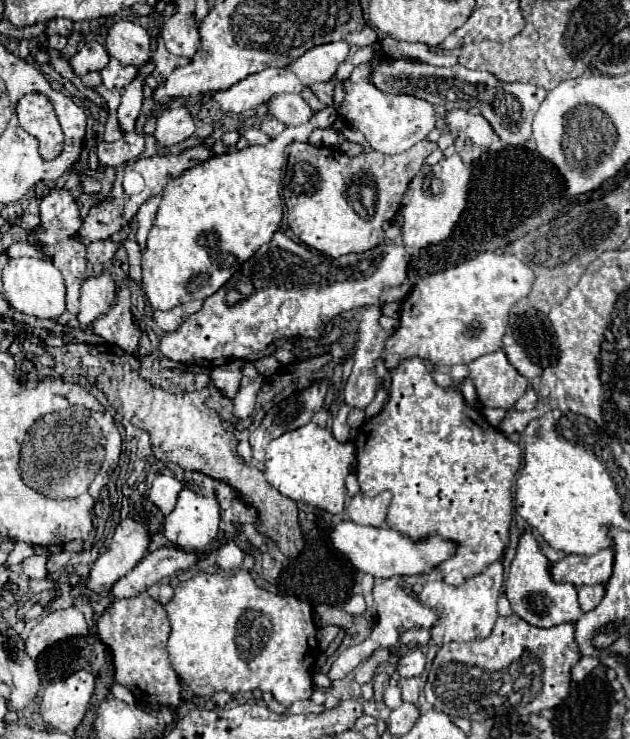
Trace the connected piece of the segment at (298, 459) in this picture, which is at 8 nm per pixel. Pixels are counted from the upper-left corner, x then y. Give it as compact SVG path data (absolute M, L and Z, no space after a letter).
M309 422L307 426L285 432L283 436L271 440L265 454L263 474L265 480L283 496L323 508L331 514L339 514L343 512L345 504L345 476L349 474L351 462L355 462L355 448L351 442L341 444L327 428Z

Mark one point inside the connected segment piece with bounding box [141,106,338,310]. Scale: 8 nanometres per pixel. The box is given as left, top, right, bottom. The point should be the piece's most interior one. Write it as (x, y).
(212, 218)

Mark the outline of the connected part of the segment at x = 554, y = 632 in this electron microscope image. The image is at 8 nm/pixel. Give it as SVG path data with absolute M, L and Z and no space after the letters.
M517 614L505 618L499 616L491 636L485 640L449 642L439 648L425 684L425 698L439 712L451 718L461 716L469 720L485 720L493 718L493 714L539 714L545 708L555 708L569 694L571 666L579 658L581 654L575 642L575 626L571 622L563 622L553 628L537 628L527 624Z

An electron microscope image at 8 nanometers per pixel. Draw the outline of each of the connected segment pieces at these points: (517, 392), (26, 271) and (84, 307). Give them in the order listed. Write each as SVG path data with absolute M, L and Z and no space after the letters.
M503 350L485 354L469 362L467 368L477 390L477 398L485 408L511 410L529 388L529 380L509 364Z
M13 258L3 268L3 298L19 312L37 318L59 318L65 312L65 280L61 272L49 262L39 258Z
M101 272L99 276L85 278L81 284L81 310L77 320L81 326L93 324L99 316L103 316L115 302L115 282L109 272Z

